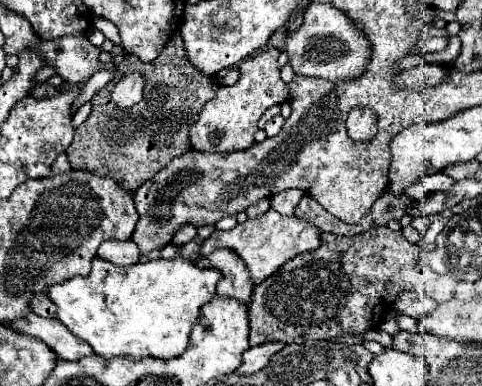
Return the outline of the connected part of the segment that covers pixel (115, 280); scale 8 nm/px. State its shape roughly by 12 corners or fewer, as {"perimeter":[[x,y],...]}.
{"perimeter":[[100,257],[52,285],[102,359],[172,359],[220,281],[174,257]]}

